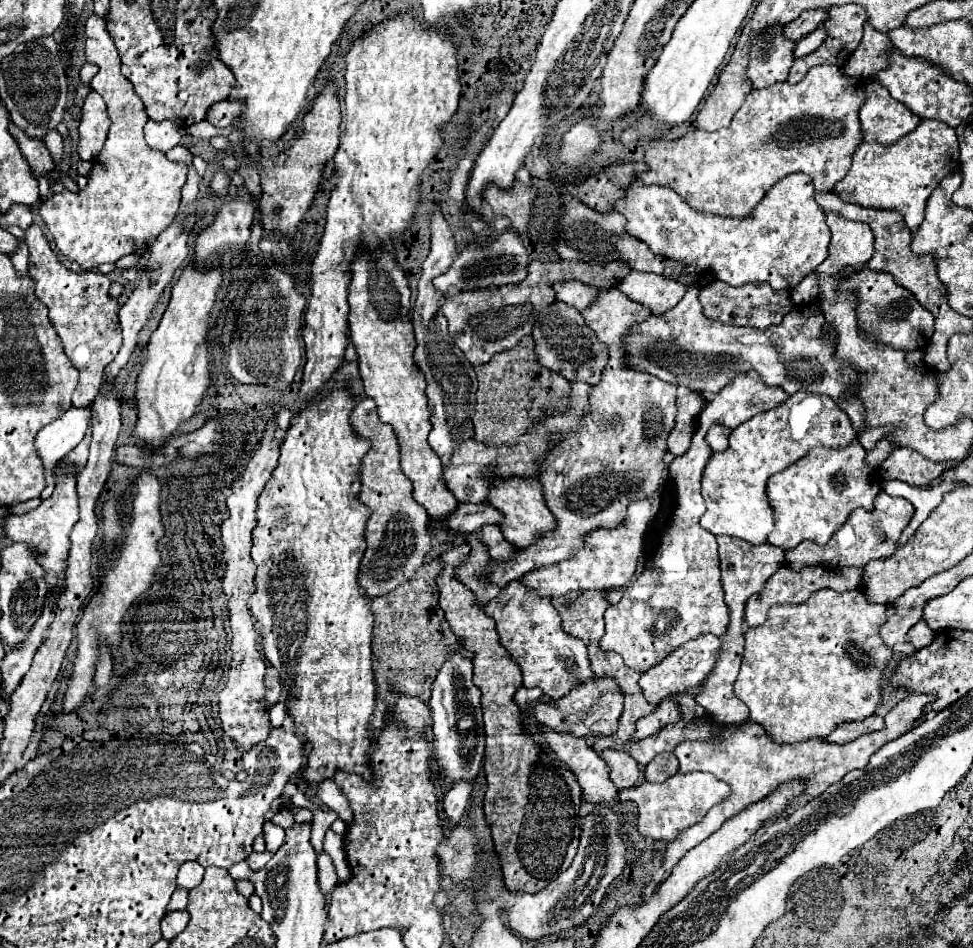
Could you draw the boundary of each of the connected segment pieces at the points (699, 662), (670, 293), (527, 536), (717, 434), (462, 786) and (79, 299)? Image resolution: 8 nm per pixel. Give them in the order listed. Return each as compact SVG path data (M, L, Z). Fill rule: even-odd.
M705 633L703 637L697 637L689 643L673 649L673 653L669 653L669 657L665 657L665 661L659 661L657 665L653 665L653 669L645 671L643 677L639 679L645 699L649 703L657 705L661 699L665 699L671 693L695 689L703 681L703 677L707 677L707 673L713 669L715 655L717 655L719 647L721 647L719 637L713 637L713 633Z
M633 271L619 281L617 289L623 291L629 299L647 305L653 315L661 315L675 307L685 297L689 287L681 285L673 277Z
M497 479L497 485L489 491L485 501L489 501L493 507L499 507L499 511L505 515L501 523L501 531L505 539L521 549L533 545L533 541L541 537L541 533L549 533L549 529L557 527L557 519L553 517L553 513L549 513L549 507L545 505L545 497L539 481L525 481L525 479L499 481Z
M713 425L707 433L707 443L711 445L713 451L725 451L725 441L727 441L729 433L731 433L731 429L725 431L725 427L721 427L721 425Z
M455 781L449 793L443 797L443 811L447 815L447 823L457 823L465 813L473 791L473 781Z
M31 225L25 231L25 243L29 247L29 275L35 283L35 295L49 309L49 319L63 343L63 351L71 365L79 371L73 405L89 407L101 389L105 367L115 359L121 347L121 325L117 319L119 301L109 295L111 279L93 271L71 273L59 261L39 225Z

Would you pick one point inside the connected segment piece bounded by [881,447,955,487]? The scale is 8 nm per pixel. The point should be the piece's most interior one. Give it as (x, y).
(905, 464)

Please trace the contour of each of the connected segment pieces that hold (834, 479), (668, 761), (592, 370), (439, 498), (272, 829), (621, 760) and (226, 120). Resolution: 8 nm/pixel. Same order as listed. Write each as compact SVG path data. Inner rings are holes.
M859 441L843 449L811 449L805 459L773 475L767 483L767 495L775 513L775 529L767 543L783 551L797 547L805 539L825 545L835 529L849 519L853 509L873 509L873 501L881 491L881 481L881 473L865 463L865 449ZM783 485L789 485L787 491L783 491Z
M673 752L660 753L645 768L647 781L665 781L677 773L677 757Z
M555 301L547 309L543 309L533 327L533 339L535 339L535 353L541 365L545 365L547 369L561 373L569 381L585 381L591 385L597 385L597 381L601 381L603 369L609 361L609 349L585 325L583 315L577 313L573 307Z
M389 251L377 257L359 255L351 265L353 281L349 285L349 333L359 355L359 371L365 383L365 393L377 403L379 419L393 425L401 447L401 469L413 483L413 499L425 507L429 521L437 521L445 529L445 517L457 509L453 493L441 481L441 459L427 443L431 431L425 375L413 361L415 335L409 321L409 287L401 267Z
M267 821L267 823L263 825L263 833L265 833L267 851L271 851L271 853L275 853L275 851L283 845L283 841L285 841L285 831L283 831L281 827L273 825L271 821Z
M607 749L607 751L601 751L601 759L609 765L611 781L613 785L617 785L617 789L629 789L637 783L639 765L629 753Z
M221 101L221 103L213 103L213 105L209 107L205 119L207 119L211 125L223 129L223 127L227 127L227 125L233 121L233 117L237 117L237 115L239 115L239 105L237 105L237 103L225 103L225 101Z

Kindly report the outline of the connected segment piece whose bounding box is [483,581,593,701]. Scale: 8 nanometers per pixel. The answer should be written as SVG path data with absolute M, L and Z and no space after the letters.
M511 581L497 597L487 601L483 611L497 621L499 641L521 667L525 687L539 687L553 701L559 701L573 687L593 679L585 643L565 633L561 629L561 617L551 601L529 591L521 581Z

